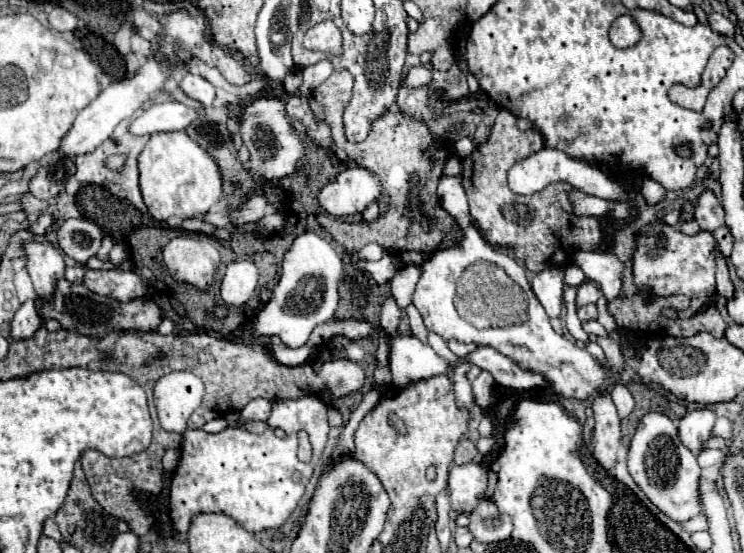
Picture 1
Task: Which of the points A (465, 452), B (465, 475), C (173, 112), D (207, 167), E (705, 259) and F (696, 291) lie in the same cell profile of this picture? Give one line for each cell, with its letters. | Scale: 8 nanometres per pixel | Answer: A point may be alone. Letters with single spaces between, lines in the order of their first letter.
A
B
C
D
E F

